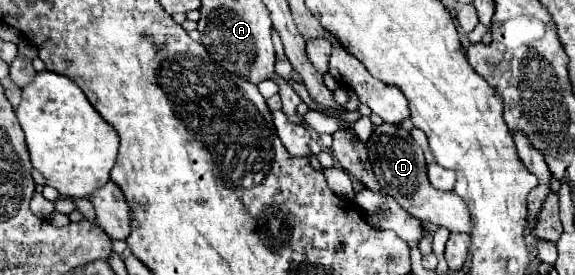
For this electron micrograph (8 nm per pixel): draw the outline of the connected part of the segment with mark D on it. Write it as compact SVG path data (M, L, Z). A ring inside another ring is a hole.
M382 124L376 126L370 140L366 142L368 158L374 168L374 174L386 194L392 194L394 200L414 218L432 222L436 226L444 226L450 232L472 232L472 220L468 214L468 206L464 206L464 200L458 198L454 192L440 192L436 190L428 176L426 176L426 160L422 154L422 148L414 142L410 132L396 128L394 124Z

